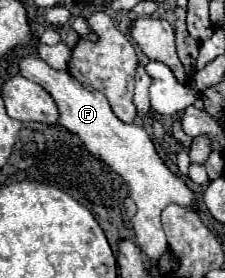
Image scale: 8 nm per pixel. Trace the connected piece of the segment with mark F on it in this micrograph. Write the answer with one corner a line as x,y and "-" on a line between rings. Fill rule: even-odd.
39,56
23,58
19,64
19,72
25,78
33,80
35,84
43,86
53,96
53,100
57,102
59,112
61,112
59,124
63,128
67,128
69,132
77,134
81,138
81,142
85,144
85,148
93,156
101,158
111,170
115,170
127,182
131,198
137,204
137,214
133,216
133,230
137,236
137,246
151,260
159,260
167,252
167,240
165,240
165,232
161,228
161,212
169,204
179,204
179,206
185,206
185,208
197,212
199,204
195,200
193,190
183,182
181,176
177,176
175,172
171,172
165,166
165,162
159,158
155,144
149,138
149,134
145,132
145,128
141,128
137,124
121,122
113,114
107,98
99,90
77,82
69,72
51,68

